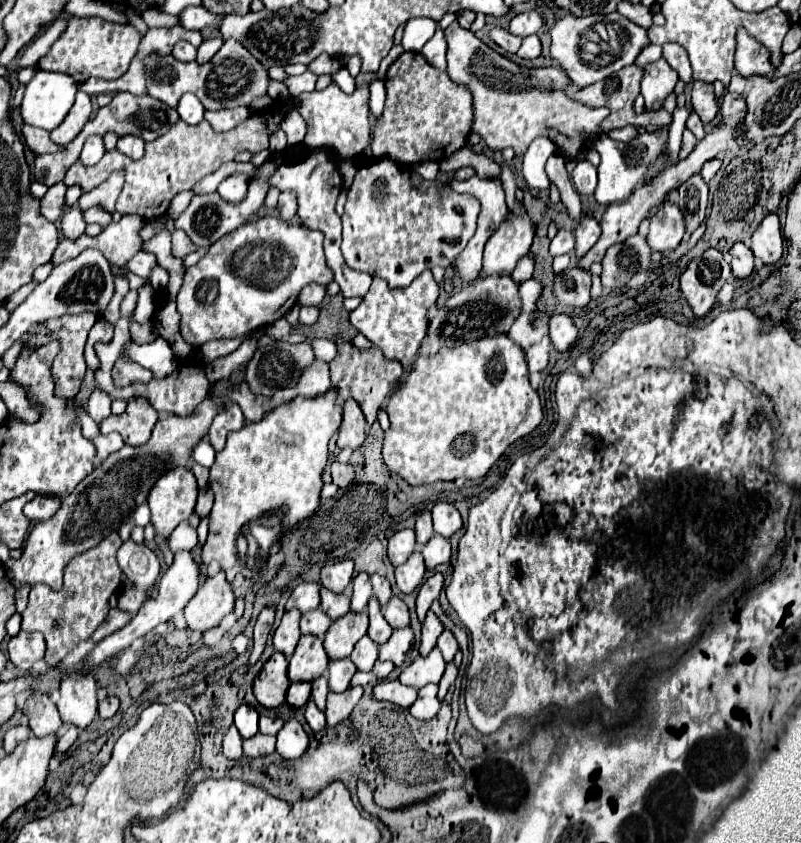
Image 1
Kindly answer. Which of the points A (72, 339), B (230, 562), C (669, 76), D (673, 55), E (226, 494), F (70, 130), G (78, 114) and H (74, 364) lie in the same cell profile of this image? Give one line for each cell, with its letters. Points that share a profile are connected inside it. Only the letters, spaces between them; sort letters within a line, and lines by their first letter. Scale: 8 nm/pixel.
A H
B E
C
D
F G

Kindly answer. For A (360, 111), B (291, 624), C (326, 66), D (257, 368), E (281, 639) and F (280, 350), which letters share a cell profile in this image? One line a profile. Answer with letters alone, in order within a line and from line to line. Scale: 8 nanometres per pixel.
A
B E
C
D F

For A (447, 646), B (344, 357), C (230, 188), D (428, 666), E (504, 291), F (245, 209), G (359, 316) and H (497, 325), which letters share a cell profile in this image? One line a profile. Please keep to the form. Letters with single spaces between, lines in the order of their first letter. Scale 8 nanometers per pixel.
A
B
C
D
E H
F
G

